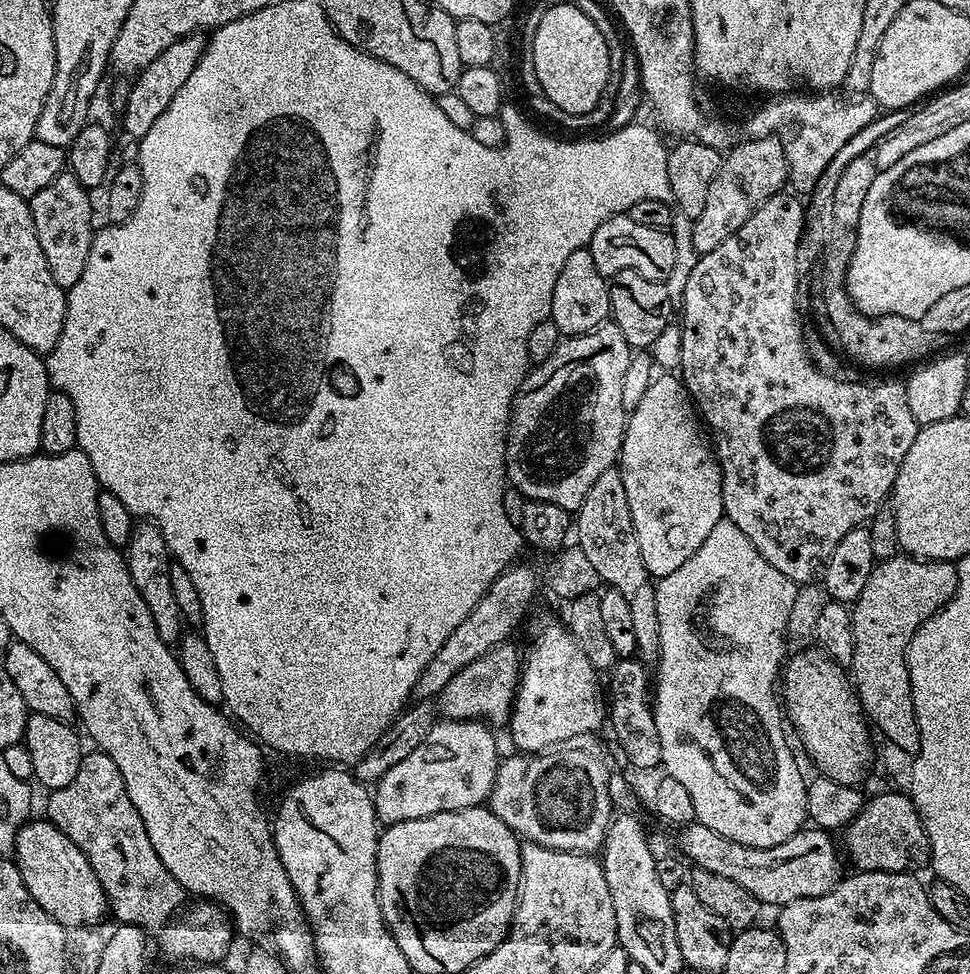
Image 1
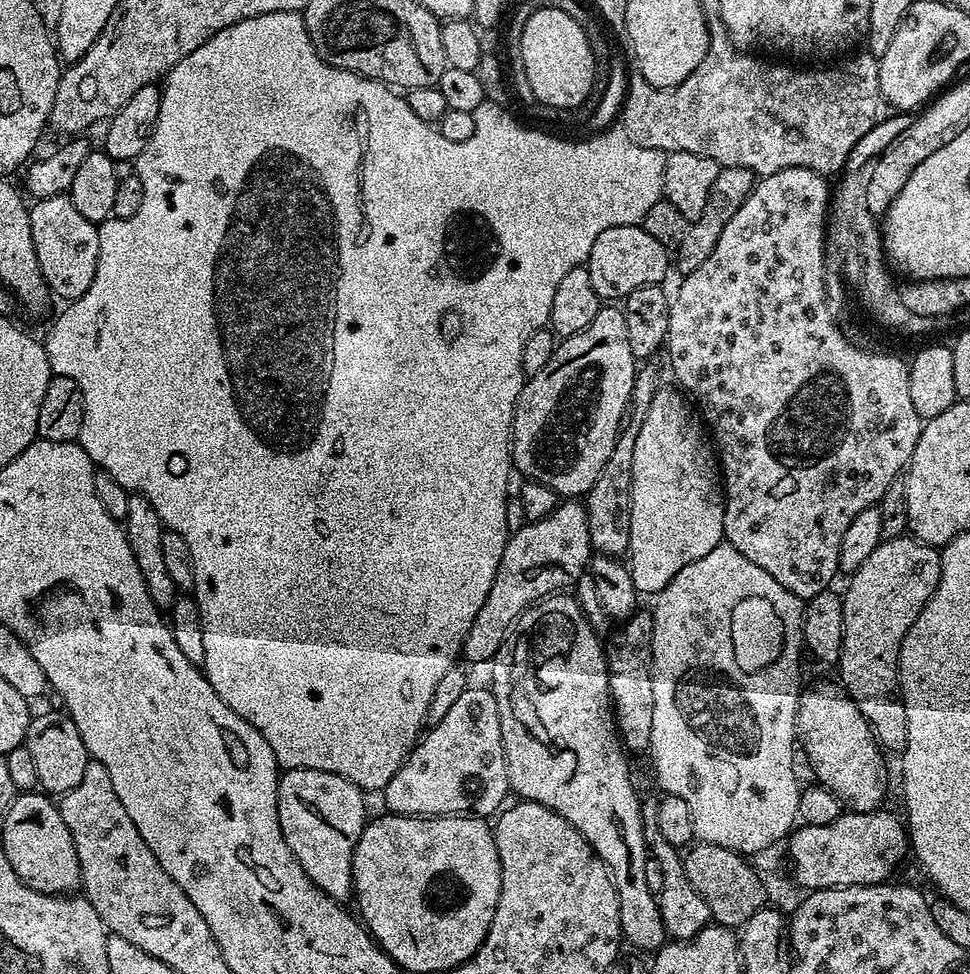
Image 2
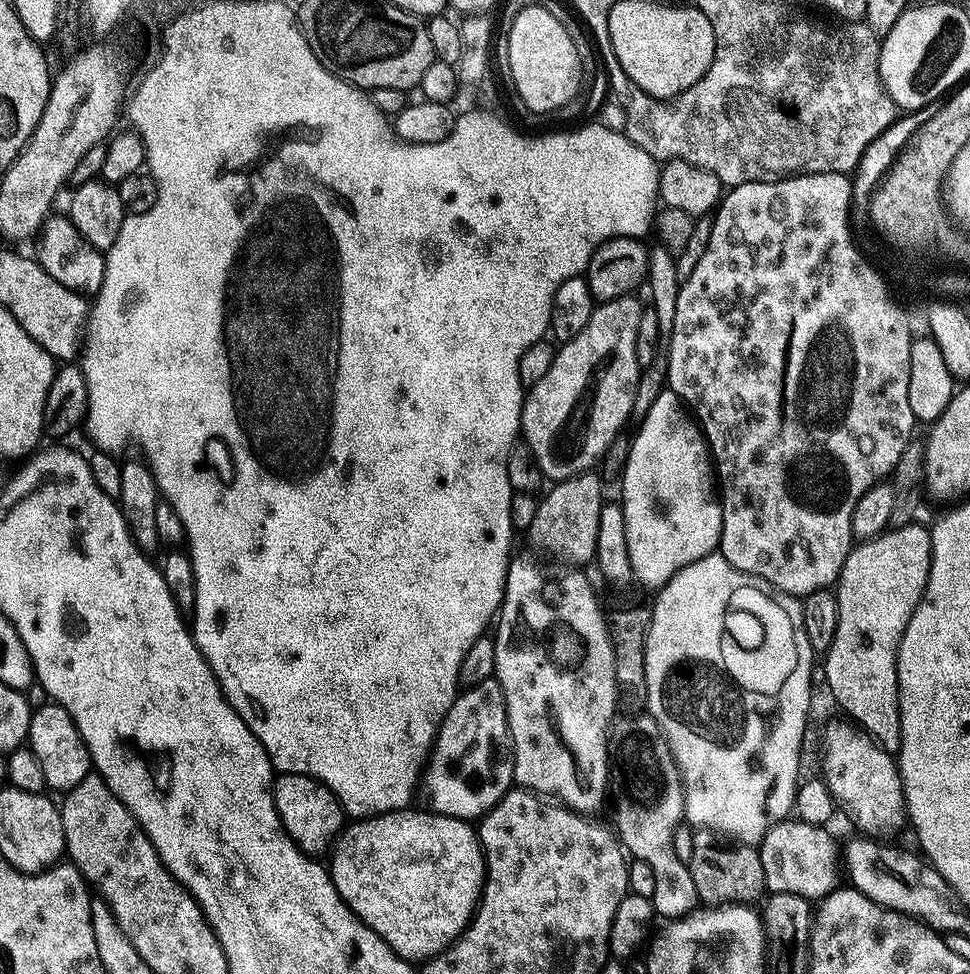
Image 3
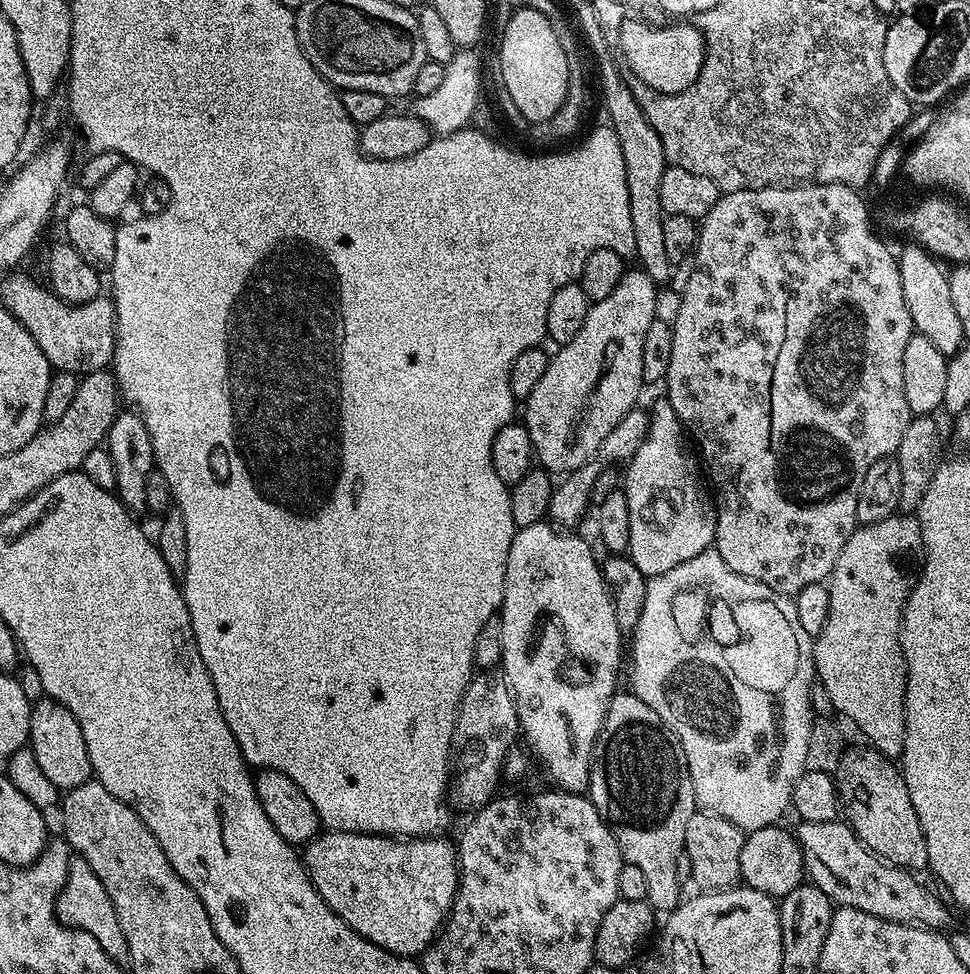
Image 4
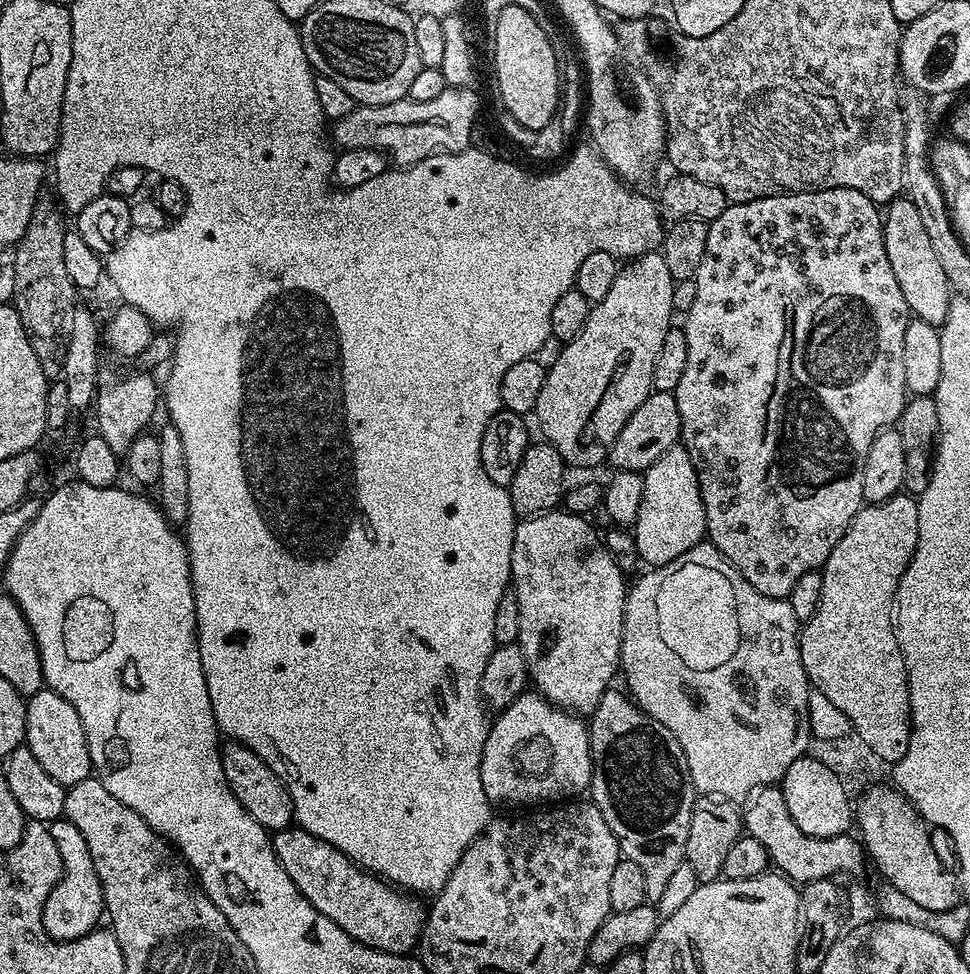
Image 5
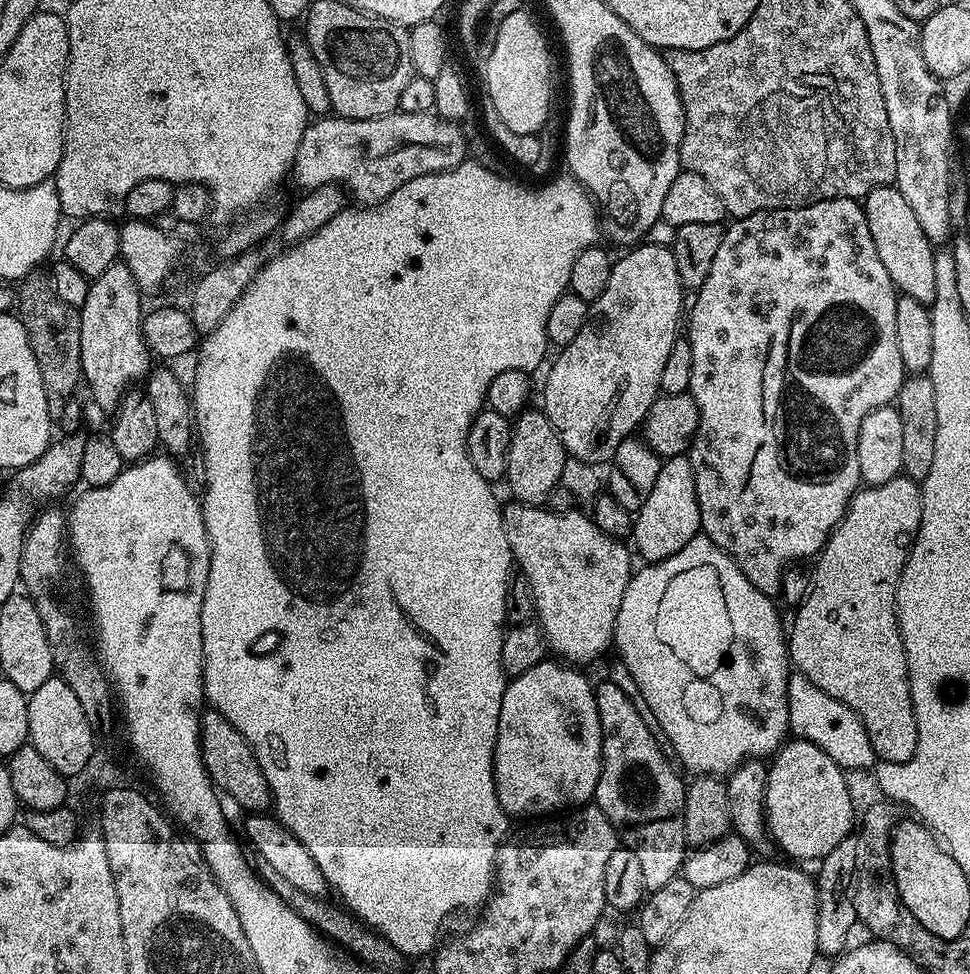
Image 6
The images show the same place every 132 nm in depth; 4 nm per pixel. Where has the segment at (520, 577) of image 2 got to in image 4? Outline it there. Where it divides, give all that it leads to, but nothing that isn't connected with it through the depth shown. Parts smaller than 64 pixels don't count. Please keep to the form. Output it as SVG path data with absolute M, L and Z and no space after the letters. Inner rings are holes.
M637 406L631 408L624 415L622 422L618 422L618 426L614 426L614 430L610 430L610 434L606 434L606 438L600 443L600 448L593 454L591 460L587 460L582 466L567 473L563 480L553 489L550 504L548 506L549 519L559 527L572 528L584 514L587 504L590 504L592 486L598 475L604 468L610 468L619 465L621 462L627 462L632 459L633 454L638 450L638 446L642 446L642 442L648 433L649 413L642 410L643 407Z

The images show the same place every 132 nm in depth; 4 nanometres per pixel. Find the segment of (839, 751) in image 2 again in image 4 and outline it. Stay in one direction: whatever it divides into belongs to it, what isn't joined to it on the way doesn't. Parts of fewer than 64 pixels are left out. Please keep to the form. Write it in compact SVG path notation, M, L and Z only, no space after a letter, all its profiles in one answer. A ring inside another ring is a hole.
M849 747L840 757L834 773L843 819L852 827L856 839L884 863L909 870L927 869L926 842L918 814L914 810L914 802L910 802L903 771L897 765L895 768L892 765L895 763L875 748L863 747Z

